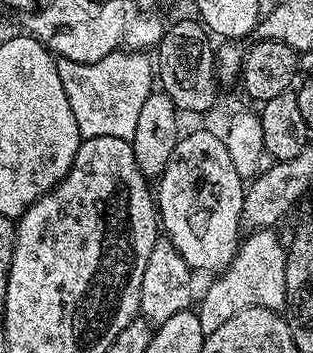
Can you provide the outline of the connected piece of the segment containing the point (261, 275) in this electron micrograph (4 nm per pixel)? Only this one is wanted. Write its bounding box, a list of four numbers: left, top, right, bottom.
[196,228,287,336]

